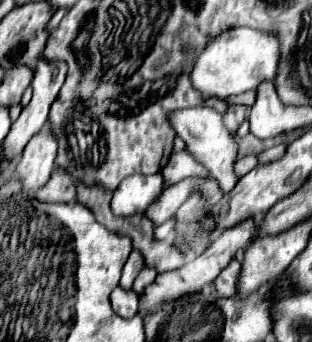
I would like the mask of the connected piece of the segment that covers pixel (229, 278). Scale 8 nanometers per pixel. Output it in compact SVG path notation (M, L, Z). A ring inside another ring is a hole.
M233 257L231 263L219 273L219 277L215 279L215 293L219 297L235 297L237 291L235 291L235 279L237 279L237 273L241 269L241 263Z

